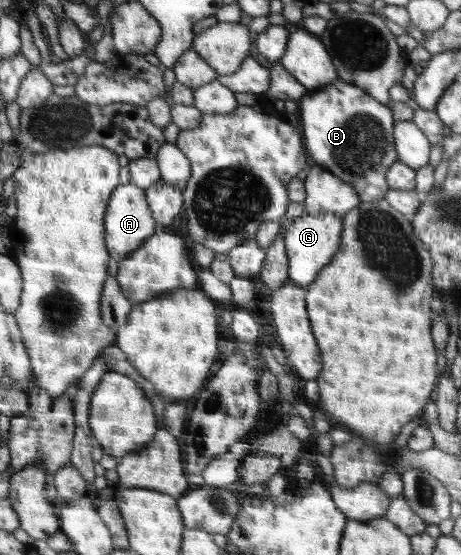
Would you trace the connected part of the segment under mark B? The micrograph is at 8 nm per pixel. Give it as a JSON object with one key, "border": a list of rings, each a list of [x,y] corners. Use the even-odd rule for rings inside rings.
{"border":[[[340,78],[297,102],[312,163],[350,182],[357,188],[362,202],[384,199],[389,191],[388,171],[396,163],[395,137],[392,137],[392,127],[396,126],[390,109],[361,86]]]}

